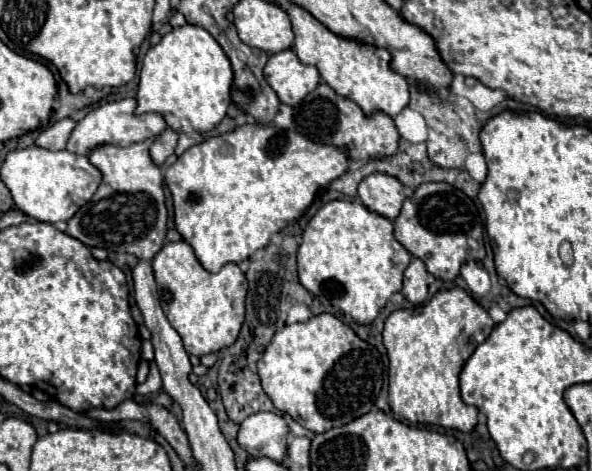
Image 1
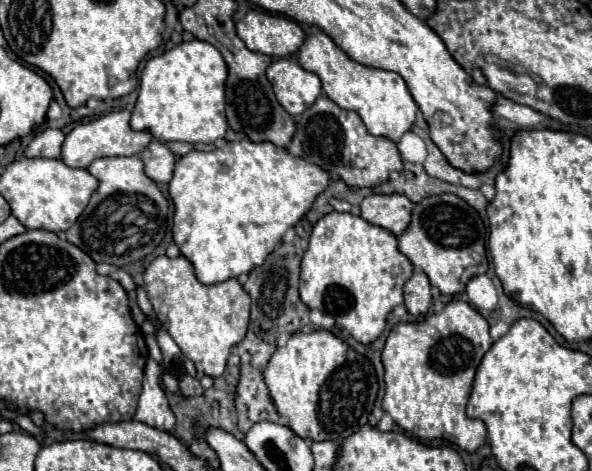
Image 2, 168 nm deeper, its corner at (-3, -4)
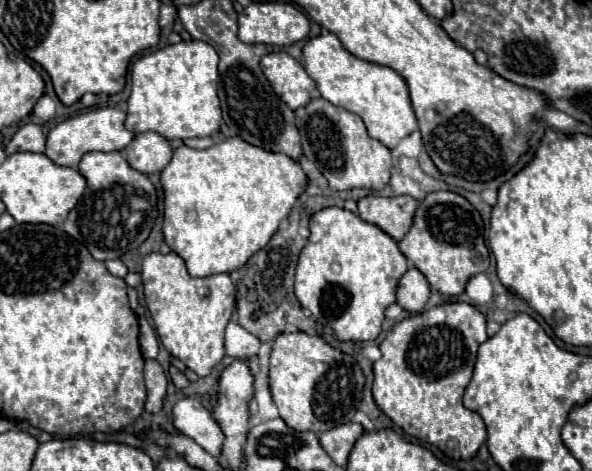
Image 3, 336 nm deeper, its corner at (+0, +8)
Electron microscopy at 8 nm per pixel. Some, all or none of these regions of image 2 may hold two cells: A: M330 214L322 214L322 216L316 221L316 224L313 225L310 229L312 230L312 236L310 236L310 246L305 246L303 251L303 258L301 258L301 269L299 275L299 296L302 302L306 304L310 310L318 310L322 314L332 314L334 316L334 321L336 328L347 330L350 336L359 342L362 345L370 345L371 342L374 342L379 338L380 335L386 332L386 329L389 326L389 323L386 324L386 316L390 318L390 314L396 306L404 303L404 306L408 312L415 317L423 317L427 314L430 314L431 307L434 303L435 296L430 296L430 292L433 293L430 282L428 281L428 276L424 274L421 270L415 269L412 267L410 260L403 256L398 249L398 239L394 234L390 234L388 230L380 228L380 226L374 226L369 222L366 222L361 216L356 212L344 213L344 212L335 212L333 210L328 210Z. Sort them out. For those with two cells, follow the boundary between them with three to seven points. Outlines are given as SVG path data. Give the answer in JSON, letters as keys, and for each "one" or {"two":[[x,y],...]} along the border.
{"A":{"two":[[415,269],[403,286],[403,302]]}}

